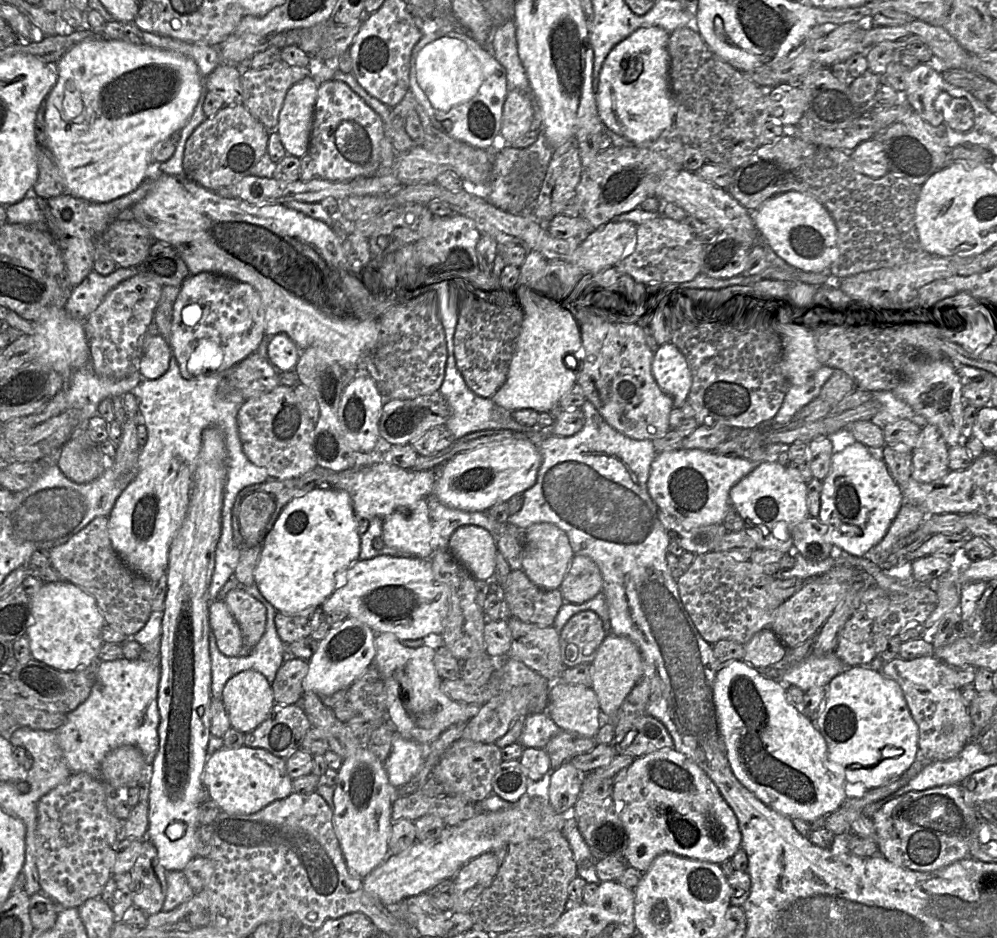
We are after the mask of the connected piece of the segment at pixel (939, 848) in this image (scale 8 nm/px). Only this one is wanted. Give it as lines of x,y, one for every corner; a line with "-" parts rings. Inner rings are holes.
954,784
898,796
884,803
871,818
881,856
910,871
932,872
969,857
968,838
979,817
975,807
965,802
959,785

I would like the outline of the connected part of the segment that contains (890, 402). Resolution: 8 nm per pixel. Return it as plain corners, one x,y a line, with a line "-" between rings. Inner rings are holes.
892,391
872,392
873,399
878,403
878,412
871,422
880,428
901,419
908,419
920,428
927,424
924,417
917,414
905,401
895,396

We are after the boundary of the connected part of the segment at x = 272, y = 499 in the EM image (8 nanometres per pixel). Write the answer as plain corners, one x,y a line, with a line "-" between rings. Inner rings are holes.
317,465
309,472
298,477
283,480
268,478
262,484
244,488
239,493
233,518
234,542
241,550
241,553
253,547
263,547
266,537
285,506
293,498
303,496
316,487
332,488
329,483
329,477
332,477
333,473
337,472
339,471
332,471

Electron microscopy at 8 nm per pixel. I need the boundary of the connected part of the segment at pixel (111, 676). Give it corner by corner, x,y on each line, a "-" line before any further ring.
152,611
145,626
133,637
128,637
143,645
144,652
139,659
123,657
97,662
97,679
89,697
67,713
66,722
54,730
72,773
84,772
102,780
102,761
108,753
124,745
138,747
146,762
152,765
159,749
158,688
163,614

